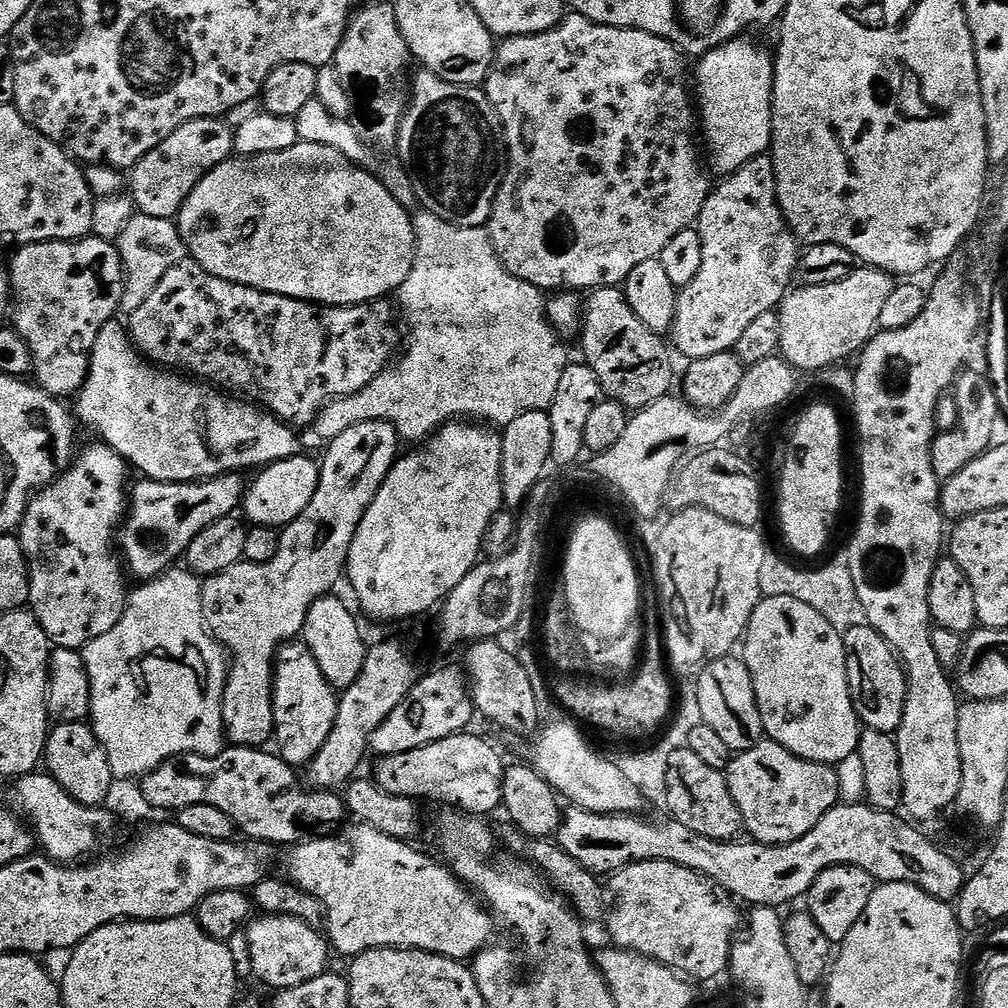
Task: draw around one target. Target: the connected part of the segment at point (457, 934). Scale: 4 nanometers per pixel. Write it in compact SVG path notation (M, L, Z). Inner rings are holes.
M352 826L348 832L348 836L336 836L337 834L329 834L319 838L305 840L302 844L297 844L291 849L292 857L288 860L288 872L293 884L296 884L302 890L306 890L314 898L318 898L318 902L324 908L324 919L326 921L326 936L330 941L331 947L336 948L342 955L347 958L355 958L362 955L366 950L374 950L375 948L413 948L419 952L433 952L439 956L445 956L451 960L459 960L468 962L475 957L477 952L483 952L485 948L493 943L492 924L494 925L494 917L487 907L465 885L461 884L460 879L449 870L439 859L431 860L424 852L412 848L411 843L403 840L395 840L394 838L386 838L386 834L382 834L373 828L365 828L363 826Z

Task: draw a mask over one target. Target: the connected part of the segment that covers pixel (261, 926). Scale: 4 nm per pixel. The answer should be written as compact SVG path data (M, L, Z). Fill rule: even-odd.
M261 915L259 919L247 925L246 936L248 932L248 960L252 963L252 972L262 983L269 984L272 990L283 990L324 975L329 967L330 944L317 929L289 916Z

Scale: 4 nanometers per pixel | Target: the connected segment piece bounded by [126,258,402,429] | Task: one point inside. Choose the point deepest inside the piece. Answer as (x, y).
(291, 358)

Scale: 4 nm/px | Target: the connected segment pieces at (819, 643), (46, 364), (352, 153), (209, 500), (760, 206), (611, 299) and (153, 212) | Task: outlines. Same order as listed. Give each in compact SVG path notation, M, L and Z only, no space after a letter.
M764 596L749 620L743 641L742 659L750 670L758 710L762 714L764 735L781 744L790 754L815 764L835 766L857 755L862 725L856 715L848 681L848 651L843 635L814 606L798 602L798 598Z
M99 238L41 240L39 244L17 247L11 256L12 261L6 265L6 271L8 283L12 286L14 320L16 316L14 327L32 351L35 383L57 398L75 397L88 380L92 351L102 326L106 326L106 322L110 322L121 311L124 270L117 245Z
M317 99L310 101L302 110L298 110L294 119L296 135L303 143L313 144L314 146L330 146L330 150L338 150L338 154L342 154L342 158L346 158L357 168L364 169L365 172L374 176L378 182L382 182L382 186L386 186L386 190L390 190L390 194L394 194L396 201L404 208L412 210L417 207L416 191L410 174L400 164L395 155L377 154L368 147L366 142L362 142L362 138L358 138L358 134L354 130L351 119L343 120L334 114L330 114L330 110L326 110L326 106L322 106L322 102Z
M229 474L190 484L141 479L141 484L131 489L130 507L118 533L118 548L127 571L140 582L164 575L179 561L176 560L179 556L181 559L187 553L190 542L194 542L206 526L233 515L241 507L246 493L244 478L240 474Z
M765 154L746 162L742 170L723 177L719 183L717 188L715 185L709 191L698 221L702 238L702 270L698 270L698 278L694 278L690 286L679 289L676 298L676 321L671 335L676 336L675 351L679 355L681 352L688 362L733 351L738 338L742 338L742 334L746 334L762 314L777 311L783 304L800 267L802 244L784 221L776 197L776 175L771 155Z
M619 287L593 288L587 293L586 309L582 314L582 337L584 336L583 359L598 374L598 380L602 382L605 397L609 400L617 400L621 406L629 410L639 410L658 402L663 396L669 395L672 388L672 356L670 347L661 333L650 330L634 310L630 310L630 302L625 298Z
M215 116L198 118L186 122L186 126L178 126L178 130L174 130L174 134L170 134L170 138L166 138L166 142L154 146L154 150L150 150L150 154L146 154L137 162L136 167L131 169L130 188L132 184L132 192L130 191L130 199L135 211L142 215L149 215L150 218L175 221L180 215L186 198L190 198L194 186L198 186L198 182L211 168L217 168L233 155L235 137L235 131L227 124L226 120Z

